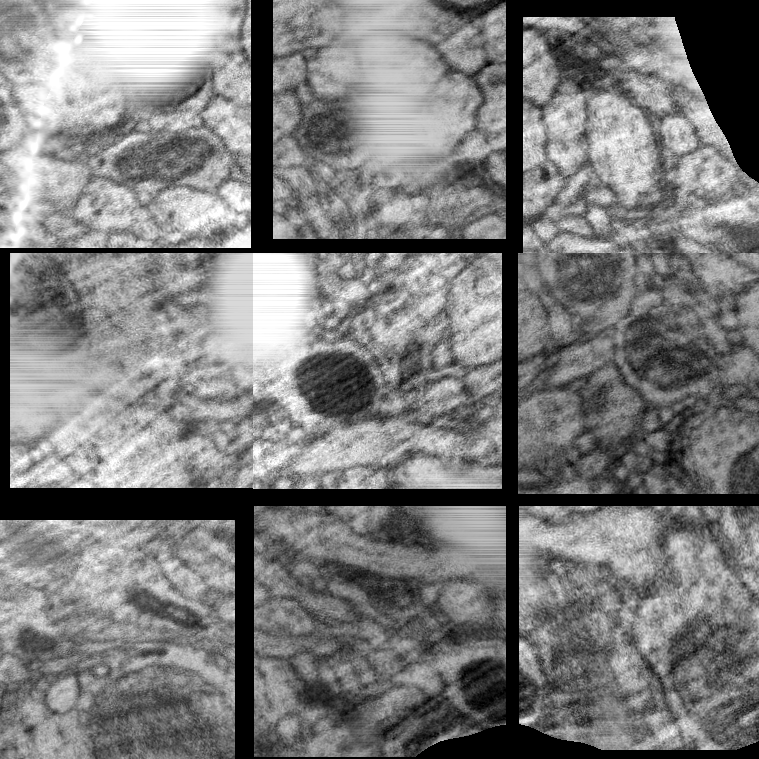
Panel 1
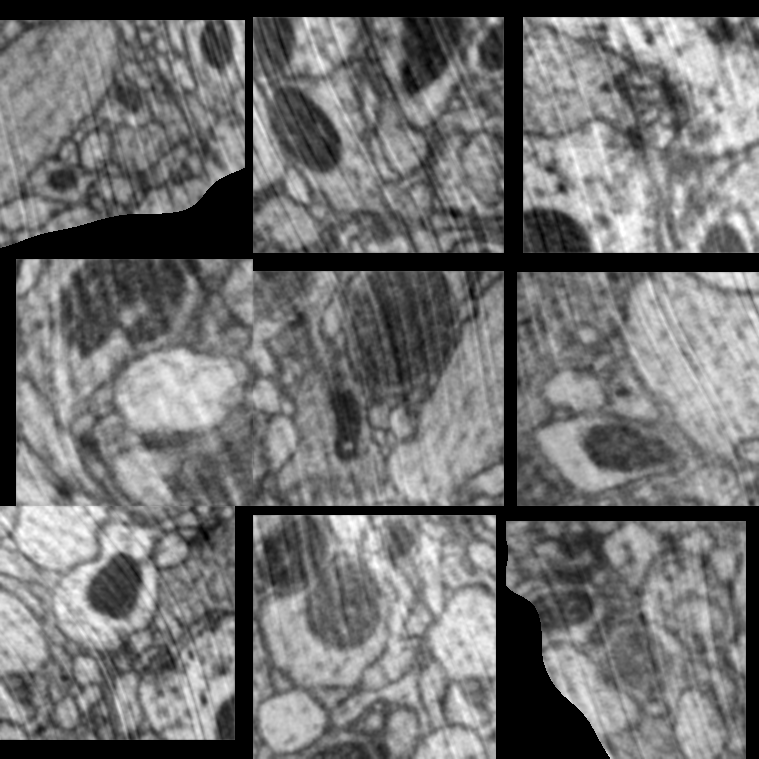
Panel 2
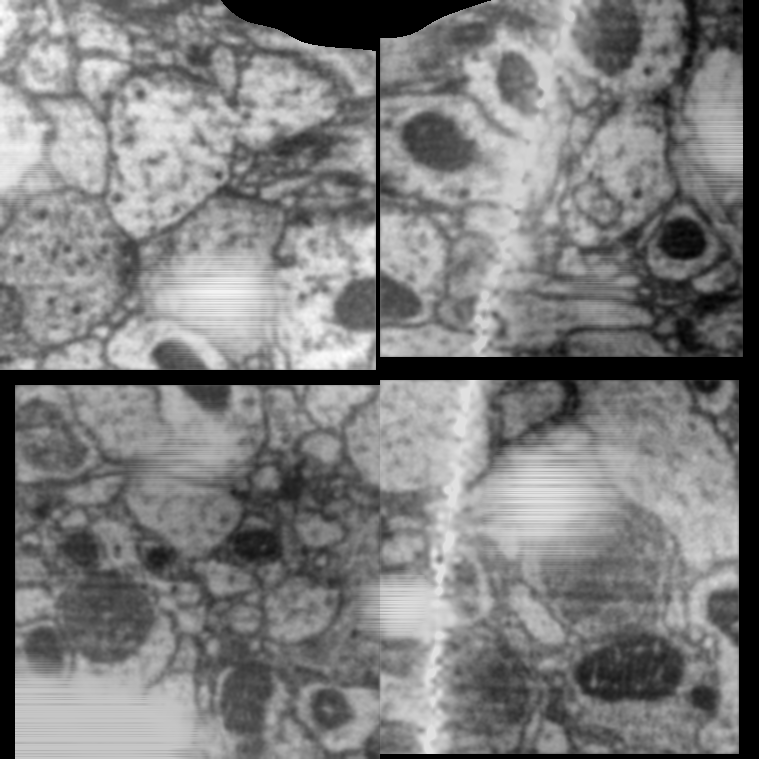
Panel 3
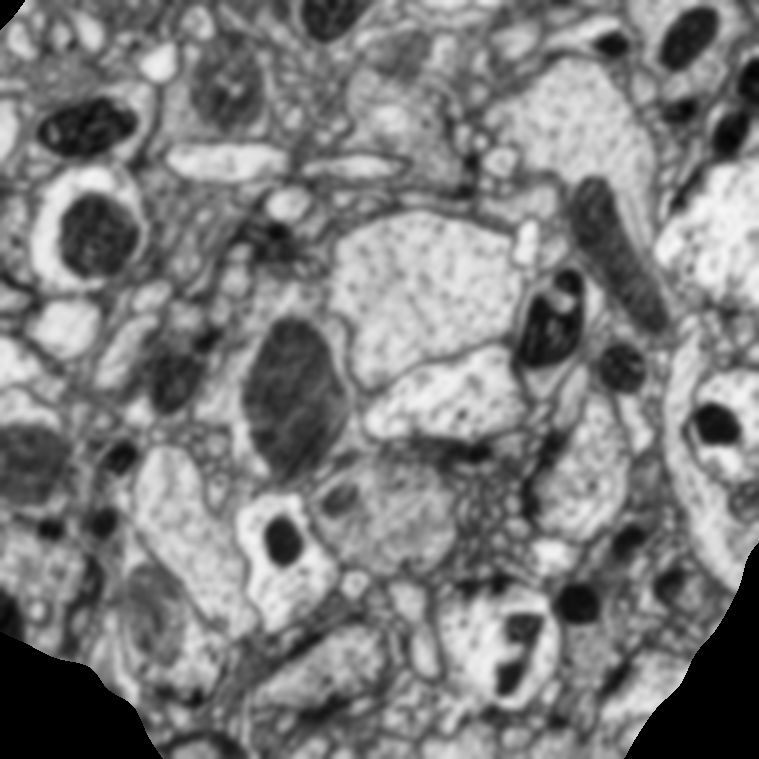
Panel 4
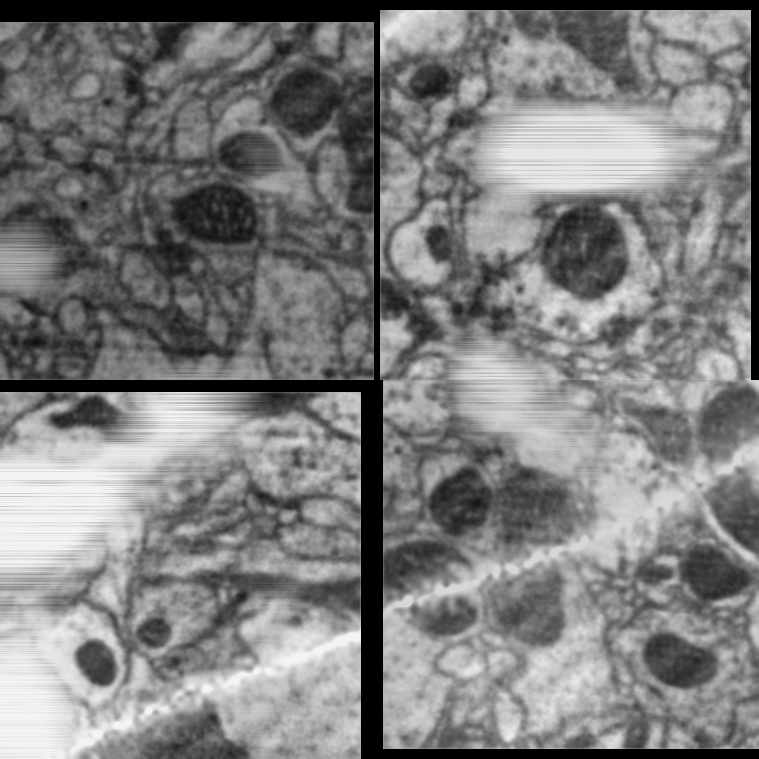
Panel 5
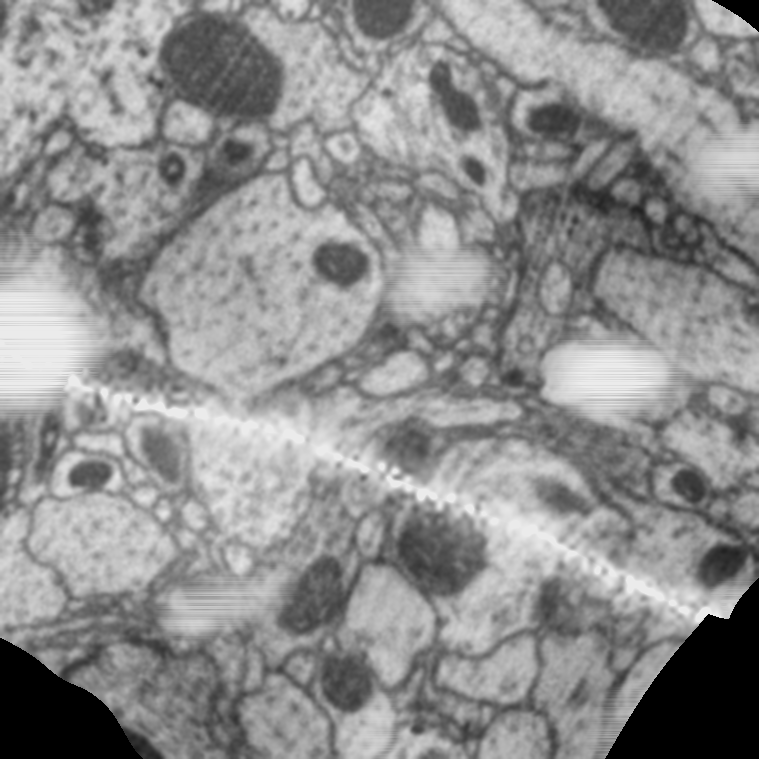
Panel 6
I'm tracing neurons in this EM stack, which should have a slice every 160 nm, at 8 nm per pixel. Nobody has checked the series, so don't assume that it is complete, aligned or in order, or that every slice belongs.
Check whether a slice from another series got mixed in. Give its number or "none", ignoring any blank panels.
1

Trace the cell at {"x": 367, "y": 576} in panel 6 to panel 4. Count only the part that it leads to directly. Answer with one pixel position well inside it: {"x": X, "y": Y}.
{"x": 65, "y": 330}

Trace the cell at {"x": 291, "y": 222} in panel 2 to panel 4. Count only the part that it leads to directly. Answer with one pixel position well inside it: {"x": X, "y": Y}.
{"x": 542, "y": 201}

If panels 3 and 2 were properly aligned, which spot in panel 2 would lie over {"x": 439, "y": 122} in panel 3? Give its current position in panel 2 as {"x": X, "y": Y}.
{"x": 739, "y": 244}

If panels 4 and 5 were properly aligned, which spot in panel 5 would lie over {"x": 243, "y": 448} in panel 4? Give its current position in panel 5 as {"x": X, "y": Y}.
{"x": 129, "y": 758}

